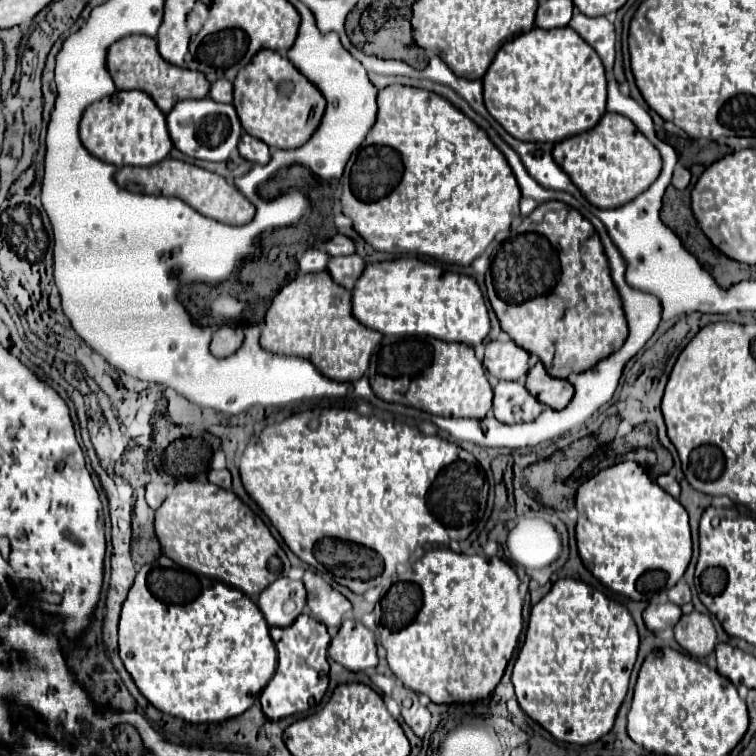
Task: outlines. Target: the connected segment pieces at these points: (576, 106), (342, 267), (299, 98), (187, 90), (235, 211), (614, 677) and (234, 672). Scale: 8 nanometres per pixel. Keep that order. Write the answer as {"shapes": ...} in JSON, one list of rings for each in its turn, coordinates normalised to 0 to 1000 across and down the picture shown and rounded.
{"shapes":[[[[706,36],[704,41],[690,44],[677,54],[669,54],[664,65],[659,65],[643,99],[638,102],[638,112],[640,139],[646,149],[677,181],[690,187],[733,189],[746,181],[783,171],[791,157],[802,149],[802,102],[796,81],[791,70],[786,70],[786,65],[780,65],[780,60],[775,60],[775,54],[770,54],[770,49],[765,49],[765,44],[759,44],[754,36],[728,41]]],[[[460,337],[460,340],[437,340],[431,356],[437,358],[439,369],[442,369],[450,380],[466,385],[471,369],[479,364],[479,353],[484,353],[484,348],[481,348],[479,340],[474,340],[474,337]]],[[[347,65],[336,81],[315,94],[310,107],[310,142],[328,179],[360,197],[389,197],[402,192],[421,168],[431,134],[426,123],[370,70]]],[[[169,46],[146,60],[140,73],[140,91],[151,104],[153,118],[183,118],[196,123],[217,152],[225,149],[233,134],[241,131],[270,131],[278,120],[278,110],[265,94],[238,91],[217,81],[206,65],[206,52],[196,46]]],[[[225,208],[214,210],[204,221],[161,221],[153,226],[151,239],[156,247],[175,253],[175,255],[190,255],[190,258],[204,255],[204,258],[217,258],[217,261],[235,261],[249,271],[259,271],[257,276],[267,282],[270,287],[294,292],[299,298],[323,298],[339,282],[336,271],[325,261],[320,261],[320,255],[315,255],[315,250],[304,245],[296,234],[283,231],[251,216],[225,210]]],[[[738,766],[706,803],[677,903],[690,940],[749,983],[783,983],[802,972],[828,922],[844,866],[844,832],[833,808],[762,766]]],[[[198,755],[180,761],[159,813],[159,872],[188,919],[206,938],[257,956],[320,946],[344,922],[368,880],[368,864],[341,800],[320,782],[267,761],[259,761],[265,784],[257,795],[243,800],[217,798],[198,782],[196,761]]]]}

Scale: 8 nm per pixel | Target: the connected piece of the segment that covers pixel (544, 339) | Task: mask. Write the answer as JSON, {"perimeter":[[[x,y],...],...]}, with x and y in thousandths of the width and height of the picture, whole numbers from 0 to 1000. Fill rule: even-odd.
{"perimeter":[[[743,266],[714,269],[696,290],[690,290],[685,303],[706,303],[706,308],[717,308],[717,313],[672,313],[651,345],[651,377],[664,388],[664,393],[706,393],[706,398],[664,398],[653,382],[646,382],[648,403],[664,438],[669,438],[690,462],[712,470],[728,499],[754,501],[820,462],[831,443],[823,398],[804,361],[804,343],[783,295]],[[738,345],[743,345],[743,366],[738,366]]]}

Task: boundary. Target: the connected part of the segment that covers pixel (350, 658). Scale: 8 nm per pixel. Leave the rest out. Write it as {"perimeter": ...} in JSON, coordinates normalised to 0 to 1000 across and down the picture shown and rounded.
{"perimeter":[[[458,819],[458,821],[450,827],[447,840],[437,848],[434,866],[437,866],[444,877],[450,877],[452,882],[458,882],[460,888],[481,888],[481,885],[492,885],[492,882],[497,882],[497,877],[500,877],[495,840],[492,840],[476,821],[471,821],[471,819]]]}

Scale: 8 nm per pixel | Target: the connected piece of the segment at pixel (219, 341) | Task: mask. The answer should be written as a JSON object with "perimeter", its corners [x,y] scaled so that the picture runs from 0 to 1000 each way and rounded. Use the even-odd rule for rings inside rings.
{"perimeter":[[[296,430],[283,440],[280,454],[278,454],[278,464],[286,472],[302,472],[304,467],[310,467],[320,456],[320,446],[323,446],[323,440],[317,433]]]}

